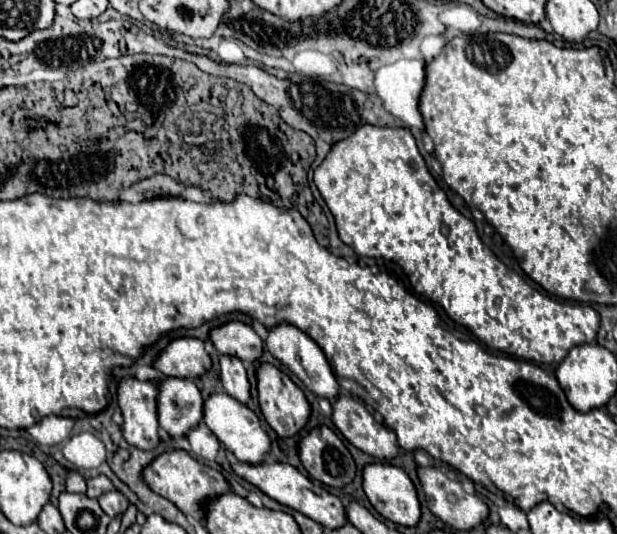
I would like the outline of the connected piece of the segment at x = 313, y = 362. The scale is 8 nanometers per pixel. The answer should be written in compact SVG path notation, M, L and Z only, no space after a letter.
M274 326L270 328L268 332L268 338L266 338L266 350L278 358L290 372L294 372L302 382L304 386L316 394L318 398L326 398L326 400L332 400L332 398L338 398L340 396L340 386L332 374L332 368L326 360L326 356L322 354L320 346L312 340L312 338L306 338L306 334L302 334L298 328L294 326Z

